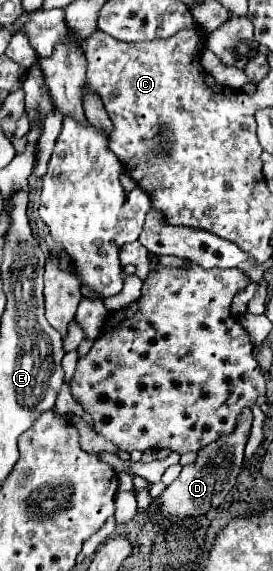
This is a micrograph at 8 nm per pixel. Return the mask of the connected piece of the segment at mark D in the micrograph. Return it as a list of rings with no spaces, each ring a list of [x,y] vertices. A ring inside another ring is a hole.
[[[243,409],[241,415],[237,417],[237,425],[233,433],[221,435],[217,441],[197,451],[195,463],[185,465],[181,475],[163,491],[161,495],[163,515],[175,519],[175,509],[187,509],[187,517],[199,517],[199,515],[205,515],[211,507],[221,505],[223,497],[229,493],[229,489],[233,489],[237,475],[243,467],[243,451],[245,451],[245,443],[249,437],[251,421],[253,421],[251,409]]]

